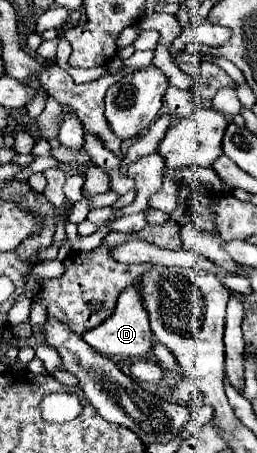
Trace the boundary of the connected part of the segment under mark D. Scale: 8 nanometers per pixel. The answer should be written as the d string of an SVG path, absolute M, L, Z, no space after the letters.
M135 284L125 288L119 294L117 306L113 314L109 316L109 320L105 320L93 330L87 330L83 334L83 340L105 356L125 356L125 358L147 358L149 356L153 338L151 338L151 328L147 324L147 312L143 312L143 300L139 300L139 294L135 292Z

